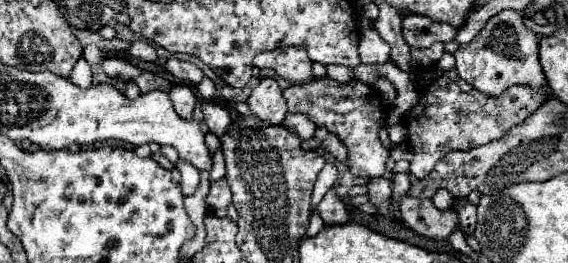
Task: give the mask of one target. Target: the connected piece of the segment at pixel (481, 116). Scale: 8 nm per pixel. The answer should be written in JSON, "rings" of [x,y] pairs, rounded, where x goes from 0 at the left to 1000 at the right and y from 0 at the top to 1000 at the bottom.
{"rings":[[[799,262],[778,278],[775,300],[750,323],[739,392],[722,422],[718,445],[711,445],[718,483],[718,551],[729,582],[725,658],[736,681],[746,681],[789,574],[827,574],[880,529],[901,475],[923,468],[926,445],[933,445],[954,392],[958,354],[937,346],[933,331],[905,323],[880,369],[863,376],[859,361],[838,346],[831,323],[817,316]]]}

